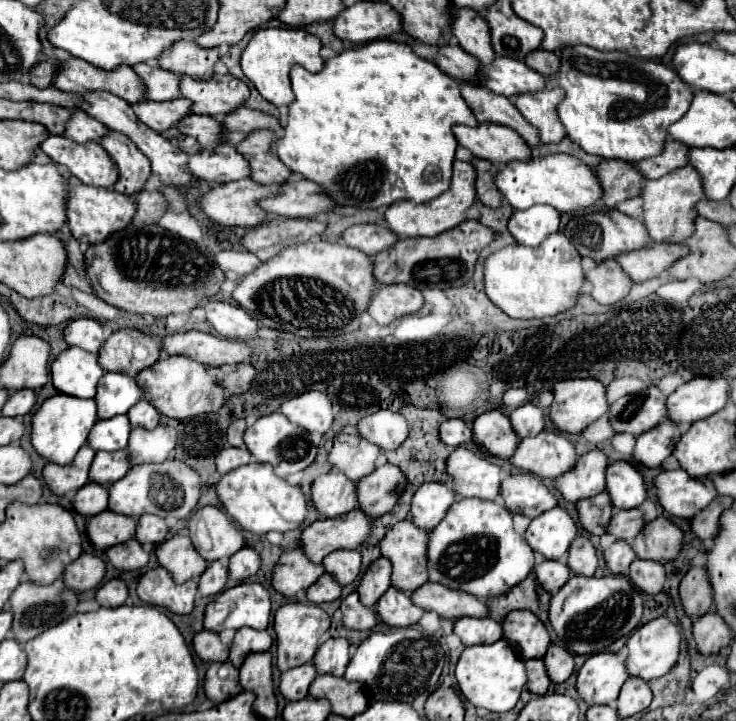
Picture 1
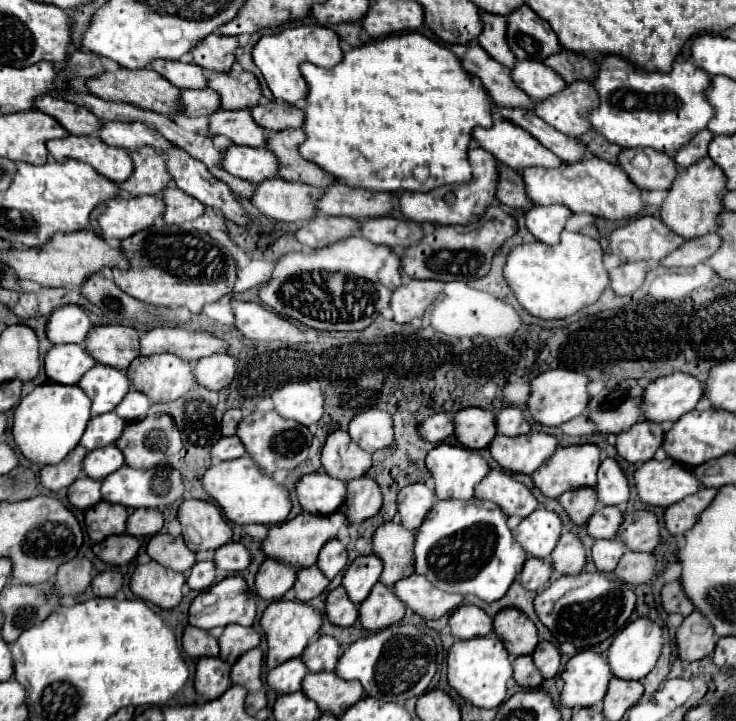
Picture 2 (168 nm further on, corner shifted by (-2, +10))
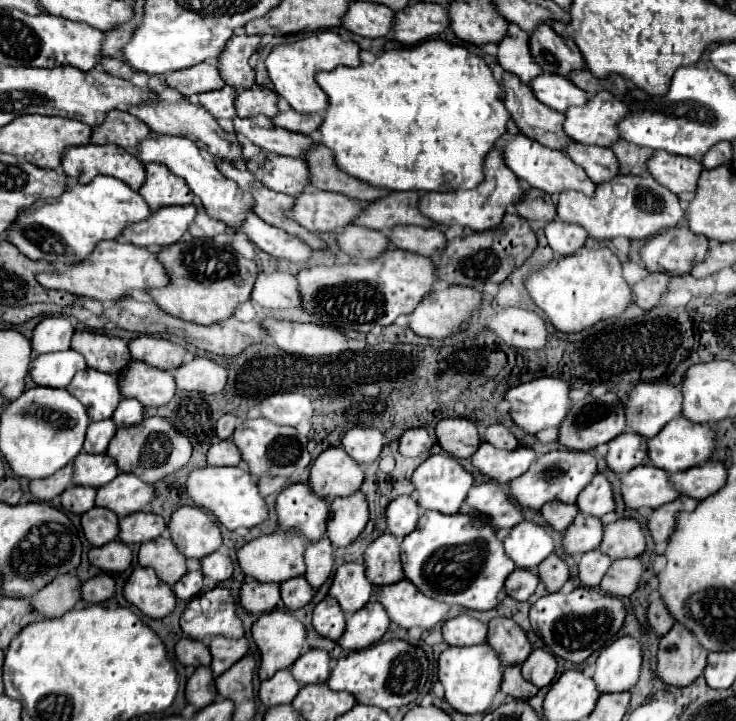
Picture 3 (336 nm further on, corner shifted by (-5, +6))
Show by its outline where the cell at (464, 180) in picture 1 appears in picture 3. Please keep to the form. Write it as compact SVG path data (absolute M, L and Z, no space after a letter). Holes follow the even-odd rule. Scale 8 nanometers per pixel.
M491 148L485 156L485 180L471 190L455 190L455 192L429 192L419 198L419 212L445 226L463 226L475 232L483 232L501 224L501 218L509 204L515 204L521 198L521 188L517 184L517 176L505 166L501 148Z

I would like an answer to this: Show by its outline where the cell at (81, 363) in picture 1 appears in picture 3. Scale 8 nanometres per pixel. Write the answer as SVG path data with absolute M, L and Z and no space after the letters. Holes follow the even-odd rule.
M77 350L41 354L31 362L31 378L39 386L67 388L75 372L85 370L85 358Z

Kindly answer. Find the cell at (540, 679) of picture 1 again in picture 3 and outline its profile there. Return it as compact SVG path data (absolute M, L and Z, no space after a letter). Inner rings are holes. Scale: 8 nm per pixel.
M515 664L515 666L505 668L505 680L501 684L501 690L517 700L529 700L537 694L539 688L535 684L531 684L529 680L525 680L521 674L521 666Z

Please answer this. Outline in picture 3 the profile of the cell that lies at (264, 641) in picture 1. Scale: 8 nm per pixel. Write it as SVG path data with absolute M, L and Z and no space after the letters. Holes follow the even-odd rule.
M217 636L213 638L213 642L209 644L209 650L213 654L213 662L211 662L211 670L213 676L221 676L227 668L231 668L237 660L241 660L247 652L249 652L249 642L247 638L225 638L225 636Z

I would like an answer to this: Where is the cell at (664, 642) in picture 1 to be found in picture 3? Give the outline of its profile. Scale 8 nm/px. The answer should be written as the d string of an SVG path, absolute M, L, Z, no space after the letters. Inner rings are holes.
M623 636L615 640L597 658L597 670L593 674L597 690L601 694L631 690L639 680L641 666L643 666L641 642L633 636Z

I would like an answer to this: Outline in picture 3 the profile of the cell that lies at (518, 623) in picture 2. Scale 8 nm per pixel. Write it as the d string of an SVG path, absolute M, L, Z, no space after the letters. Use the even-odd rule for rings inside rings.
M493 618L489 622L487 644L501 656L505 666L523 664L531 654L531 644L523 628L511 618Z

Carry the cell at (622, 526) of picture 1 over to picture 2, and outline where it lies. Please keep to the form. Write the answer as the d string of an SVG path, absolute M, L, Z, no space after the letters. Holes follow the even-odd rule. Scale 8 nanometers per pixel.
M600 506L596 508L594 516L590 516L590 522L586 522L586 532L590 538L614 538L618 526L622 524L624 512L616 506Z

